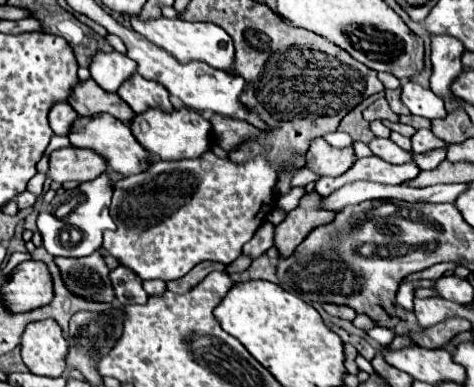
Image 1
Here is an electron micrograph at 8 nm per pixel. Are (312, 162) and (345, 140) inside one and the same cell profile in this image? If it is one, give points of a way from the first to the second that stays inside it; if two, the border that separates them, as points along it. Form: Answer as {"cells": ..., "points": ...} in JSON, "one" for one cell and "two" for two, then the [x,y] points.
{"cells":"two","points":[[323,137],[323,139],[328,144],[330,144],[331,147],[334,148],[347,148],[348,146],[352,145]]}

